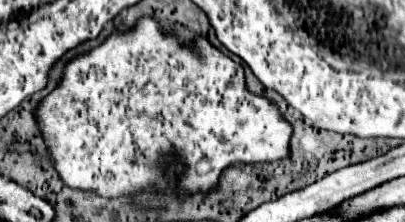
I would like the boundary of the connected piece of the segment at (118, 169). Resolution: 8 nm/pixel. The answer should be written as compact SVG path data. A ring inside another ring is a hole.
M142 16L130 30L124 32L114 32L108 38L104 38L104 42L84 54L74 56L66 68L64 68L64 78L60 80L60 84L38 102L38 106L34 108L34 122L42 134L44 146L50 154L52 166L58 172L60 180L68 186L68 188L78 188L78 190L88 190L88 192L96 192L102 198L122 198L122 196L138 196L144 192L152 192L152 194L196 194L196 192L210 192L218 186L220 174L228 168L234 166L236 162L244 162L244 164L258 164L258 162L274 162L274 160L284 160L290 156L290 138L292 138L292 126L290 122L286 122L286 118L282 116L280 108L264 98L262 94L252 94L248 92L246 86L246 76L244 76L244 68L242 64L234 62L232 58L228 58L226 54L222 54L218 48L214 48L206 36L196 36L190 44L180 44L175 32L173 36L168 36L164 32L162 22L156 16ZM130 98L140 98L144 100L140 110L134 110L130 104ZM170 162L180 162L184 164L184 172L178 178L170 178L166 168Z

